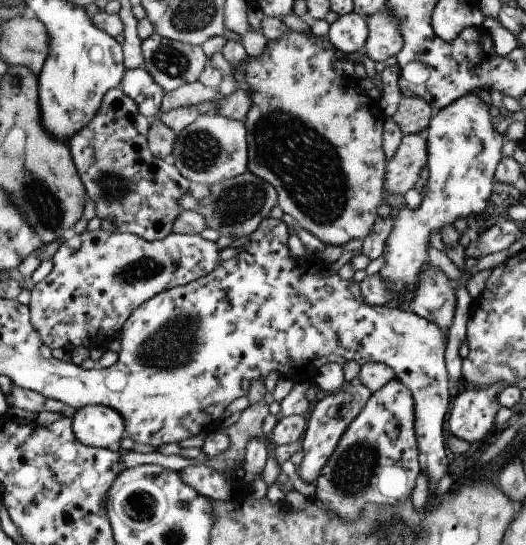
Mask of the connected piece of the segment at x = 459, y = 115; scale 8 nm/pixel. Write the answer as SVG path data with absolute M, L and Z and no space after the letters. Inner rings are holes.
M475 92L466 93L452 101L441 110L434 111L429 119L426 138L426 169L428 169L428 180L422 189L420 205L415 210L407 209L405 206L398 209L398 215L394 219L394 225L384 241L384 265L379 270L382 281L386 281L388 291L394 291L396 295L404 295L404 301L408 303L414 295L418 277L424 269L428 258L428 237L430 233L436 233L444 225L452 225L456 219L466 219L478 215L486 209L488 197L492 193L494 183L494 170L496 163L500 161L500 147L503 133L502 129L493 123L489 111L489 105L482 102Z

